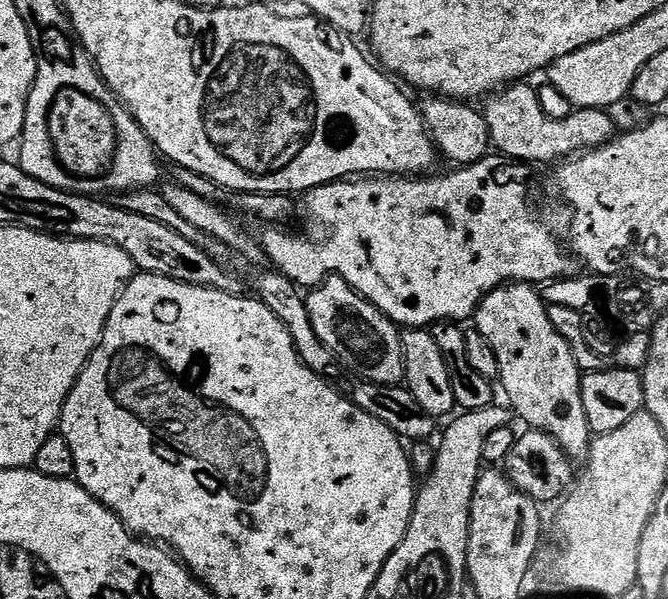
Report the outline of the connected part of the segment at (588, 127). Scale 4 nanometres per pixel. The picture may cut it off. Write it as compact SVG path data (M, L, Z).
M513 82L499 89L495 94L487 97L485 104L488 105L483 105L482 111L486 118L491 147L512 162L523 162L529 166L548 164L551 160L560 162L585 150L601 148L614 136L611 120L603 108L578 108L570 114L570 118L546 118L546 113L538 102L536 88L528 85L528 82Z

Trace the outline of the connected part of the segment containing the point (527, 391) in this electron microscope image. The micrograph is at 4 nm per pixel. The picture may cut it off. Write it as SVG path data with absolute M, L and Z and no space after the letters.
M509 282L501 284L499 288L488 293L482 303L477 306L474 313L475 331L490 342L494 354L498 354L498 384L504 387L504 392L508 395L507 403L511 411L517 417L525 420L529 429L544 432L573 461L583 461L588 455L589 447L594 439L594 433L590 422L586 422L586 406L582 406L582 386L580 385L582 373L578 362L574 362L574 354L570 346L566 346L566 338L554 330L553 324L548 317L548 304L531 284L521 284L519 282Z

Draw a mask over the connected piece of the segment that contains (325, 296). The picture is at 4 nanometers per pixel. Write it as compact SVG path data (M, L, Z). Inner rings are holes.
M335 274L329 276L323 284L311 289L306 299L310 322L314 322L314 334L318 334L318 338L322 338L324 345L360 380L362 378L369 380L372 384L382 384L382 386L399 385L403 381L404 359L400 345L401 329L388 317L382 315L369 300L358 295L341 276Z

